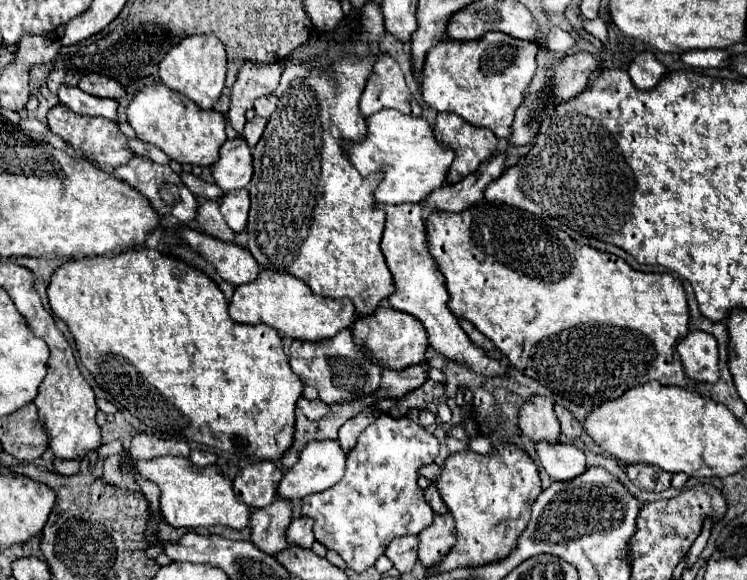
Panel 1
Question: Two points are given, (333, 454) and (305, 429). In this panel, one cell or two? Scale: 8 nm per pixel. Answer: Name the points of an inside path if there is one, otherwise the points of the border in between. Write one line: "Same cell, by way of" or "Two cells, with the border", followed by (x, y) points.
Two cells, with the border (288, 469), (296, 464), (300, 459), (302, 450), (310, 442), (338, 439)

